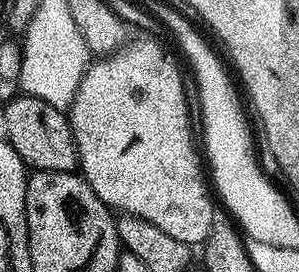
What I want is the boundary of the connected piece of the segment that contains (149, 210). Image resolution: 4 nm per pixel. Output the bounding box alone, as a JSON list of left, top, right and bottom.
[68,40,216,248]

